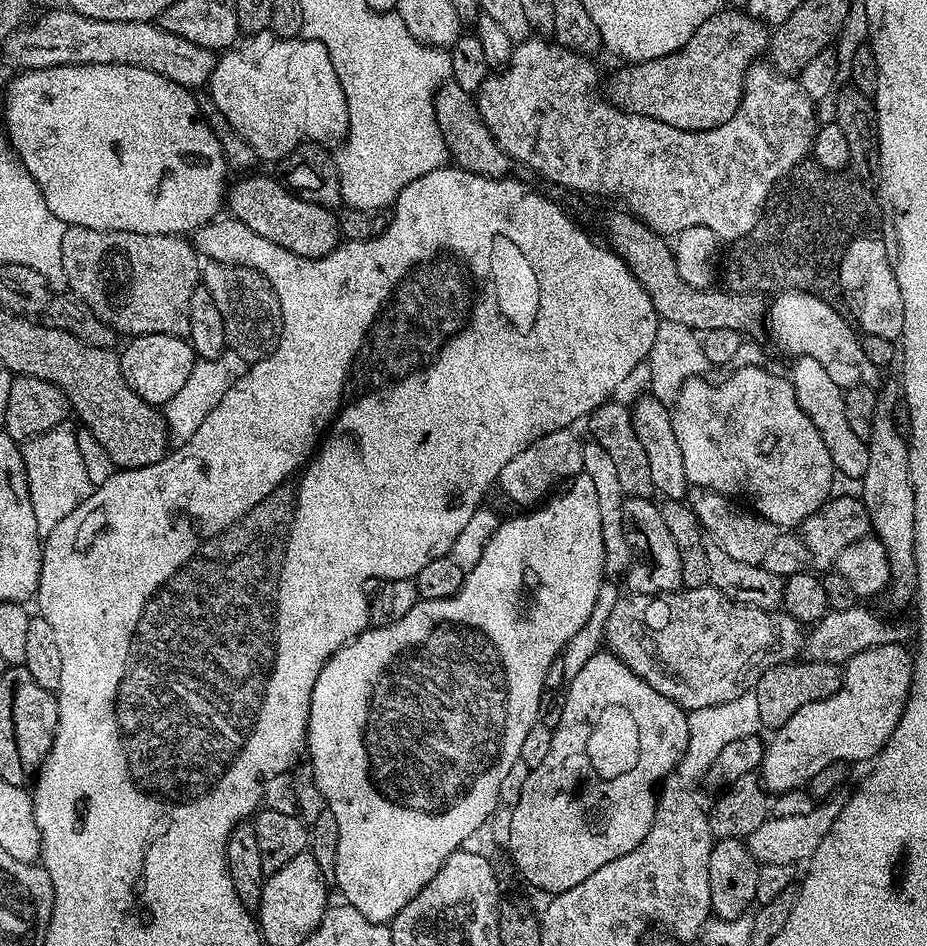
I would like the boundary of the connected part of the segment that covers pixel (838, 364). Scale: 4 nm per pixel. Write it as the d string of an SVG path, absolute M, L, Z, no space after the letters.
M782 291L773 300L776 301L773 304L771 302L768 312L769 319L772 318L772 330L781 344L789 348L792 354L814 358L826 370L826 374L830 374L830 379L838 382L838 386L845 390L863 384L876 386L881 383L881 369L876 368L874 362L870 362L870 358L866 358L866 354L862 354L857 329L845 321L842 314L838 314L833 306L828 305L826 301L814 294L804 292Z

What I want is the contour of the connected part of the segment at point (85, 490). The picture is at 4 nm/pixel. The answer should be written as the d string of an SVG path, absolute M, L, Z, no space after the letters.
M65 422L46 430L40 436L27 441L23 445L26 478L30 490L30 506L34 506L34 522L36 533L41 538L47 538L87 496L93 486L90 477L86 475L86 465L82 463L82 454L78 451L77 429L71 428L71 423Z

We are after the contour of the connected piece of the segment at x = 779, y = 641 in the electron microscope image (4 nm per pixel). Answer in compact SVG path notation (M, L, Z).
M684 588L662 596L621 595L614 610L606 618L604 644L638 678L642 678L658 694L670 698L679 708L691 713L703 707L714 707L738 698L755 685L766 670L795 661L801 655L806 635L805 625L799 624L783 610L767 612L726 598L717 588Z

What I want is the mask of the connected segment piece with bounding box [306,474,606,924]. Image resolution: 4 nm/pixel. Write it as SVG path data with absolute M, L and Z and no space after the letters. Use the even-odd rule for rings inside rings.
M581 474L575 477L571 481L570 487L572 489L569 492L564 492L561 496L553 495L543 506L536 506L531 510L525 511L528 512L525 516L512 516L509 520L501 519L497 523L490 542L486 542L486 550L482 550L482 558L478 558L478 562L473 568L465 571L462 586L450 598L438 598L437 600L419 599L413 609L397 621L391 621L389 625L382 625L380 627L369 627L367 630L361 632L355 640L349 640L348 643L343 644L324 663L322 670L318 674L318 678L314 682L314 690L310 694L310 710L308 711L306 752L307 755L312 755L310 757L312 773L316 779L318 790L324 795L327 811L329 813L332 811L332 816L336 819L333 821L334 827L338 830L338 866L336 867L334 884L335 887L340 887L340 892L344 895L341 897L343 897L347 904L354 906L354 910L358 910L358 914L362 914L362 918L370 918L370 922L378 922L379 924L388 924L391 922L398 914L398 910L402 910L402 906L406 906L406 902L410 902L410 898L414 898L414 894L418 894L418 890L422 890L422 886L426 886L426 882L430 882L430 878L434 878L434 874L438 874L438 870L446 862L446 858L450 854L461 851L460 843L462 842L462 838L468 837L473 830L478 830L478 826L489 823L490 817L488 815L495 808L498 808L502 778L506 778L506 773L510 771L510 766L514 766L514 762L520 759L522 742L525 741L526 734L529 733L530 728L534 726L538 717L541 715L539 714L540 699L546 695L544 686L546 674L550 670L552 663L563 653L564 645L567 644L570 638L574 638L574 634L582 628L582 622L586 622L586 618L590 618L590 610L594 610L594 602L598 598L598 590L606 580L606 573L604 571L604 543L602 542L602 518L598 518L598 498L594 494L594 482L590 482L588 476Z

